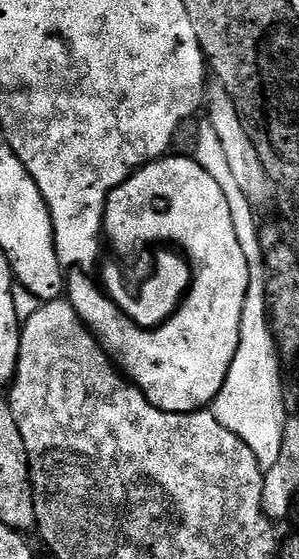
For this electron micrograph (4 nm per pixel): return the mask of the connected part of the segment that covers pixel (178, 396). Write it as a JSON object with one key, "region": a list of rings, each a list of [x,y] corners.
{"region":[[[167,155],[152,162],[146,173],[136,171],[130,185],[117,185],[114,201],[110,205],[110,234],[121,253],[143,245],[145,241],[161,241],[177,247],[184,254],[190,267],[190,288],[182,298],[178,309],[163,325],[155,329],[142,329],[143,301],[102,301],[102,293],[86,281],[86,277],[72,275],[68,278],[68,300],[78,312],[83,325],[98,339],[98,344],[112,358],[113,364],[160,411],[169,413],[196,413],[213,406],[214,399],[232,365],[240,337],[240,323],[248,287],[250,268],[240,251],[236,229],[232,227],[232,211],[228,211],[228,199],[220,191],[220,183],[200,167],[193,156]]]}

